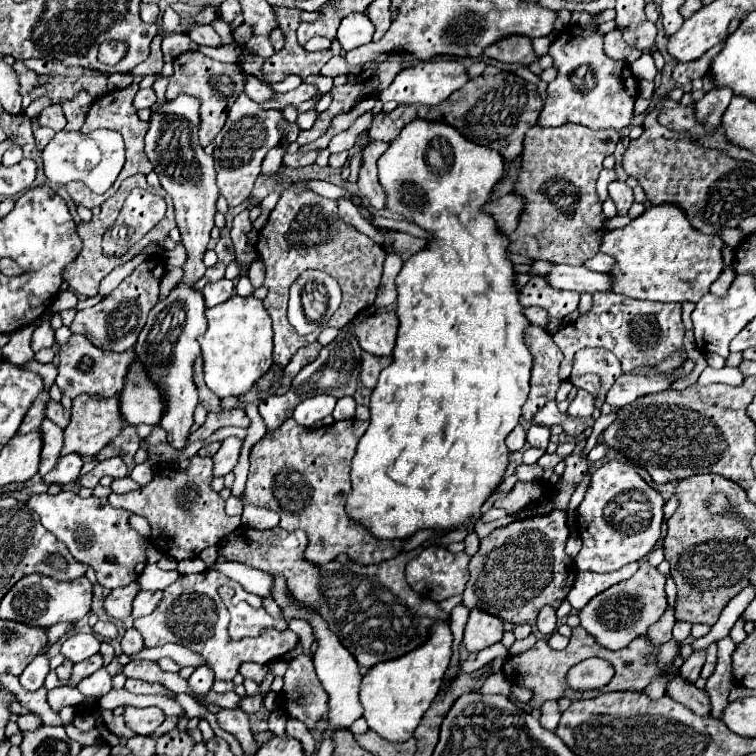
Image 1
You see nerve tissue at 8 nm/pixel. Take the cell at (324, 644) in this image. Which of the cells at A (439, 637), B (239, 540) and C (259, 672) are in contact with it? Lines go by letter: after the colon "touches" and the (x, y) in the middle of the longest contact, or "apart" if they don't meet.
A: touches (358, 696)
B: touches (332, 631)
C: apart

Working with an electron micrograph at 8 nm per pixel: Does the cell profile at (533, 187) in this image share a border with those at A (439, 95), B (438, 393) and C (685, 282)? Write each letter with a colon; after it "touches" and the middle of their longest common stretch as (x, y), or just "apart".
A: apart
B: touches (508, 245)
C: touches (600, 240)

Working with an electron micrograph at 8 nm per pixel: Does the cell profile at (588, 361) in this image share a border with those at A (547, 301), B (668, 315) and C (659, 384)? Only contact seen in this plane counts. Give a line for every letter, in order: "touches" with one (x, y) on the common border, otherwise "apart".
A: apart
B: touches (597, 347)
C: touches (613, 383)

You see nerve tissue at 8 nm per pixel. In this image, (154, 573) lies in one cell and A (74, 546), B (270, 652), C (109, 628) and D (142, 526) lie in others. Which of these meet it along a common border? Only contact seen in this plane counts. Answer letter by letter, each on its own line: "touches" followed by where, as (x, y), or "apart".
A: touches (141, 571)
B: touches (171, 583)
C: apart
D: apart

